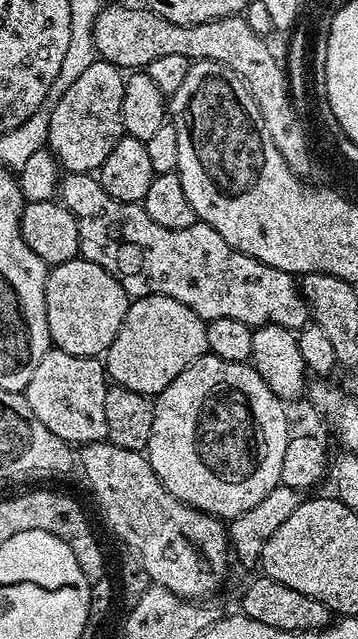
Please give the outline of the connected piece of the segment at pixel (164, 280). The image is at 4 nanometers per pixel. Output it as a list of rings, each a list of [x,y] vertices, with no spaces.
[[[65,173],[59,181],[59,201],[77,220],[80,256],[91,263],[99,263],[99,267],[116,277],[130,298],[155,295],[170,297],[195,311],[195,315],[199,315],[206,323],[226,317],[239,319],[239,323],[254,327],[278,325],[294,331],[300,331],[310,324],[309,305],[294,274],[267,267],[259,263],[259,259],[251,259],[251,255],[235,251],[235,247],[231,247],[227,239],[223,239],[223,235],[219,235],[219,231],[209,225],[198,223],[182,229],[159,227],[159,223],[147,215],[144,204],[111,199],[111,195],[103,191],[100,180],[93,173]]]

